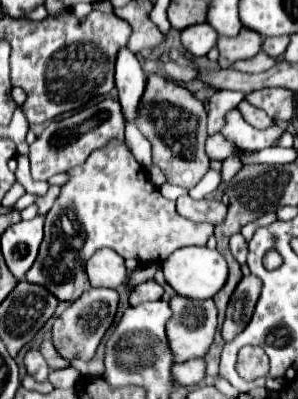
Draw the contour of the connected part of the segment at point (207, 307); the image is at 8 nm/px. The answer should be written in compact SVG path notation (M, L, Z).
M173 296L169 306L173 316L169 318L165 332L167 332L169 350L173 354L173 362L181 364L191 358L201 358L209 350L217 328L217 308L213 306L213 300L191 300L185 296Z

